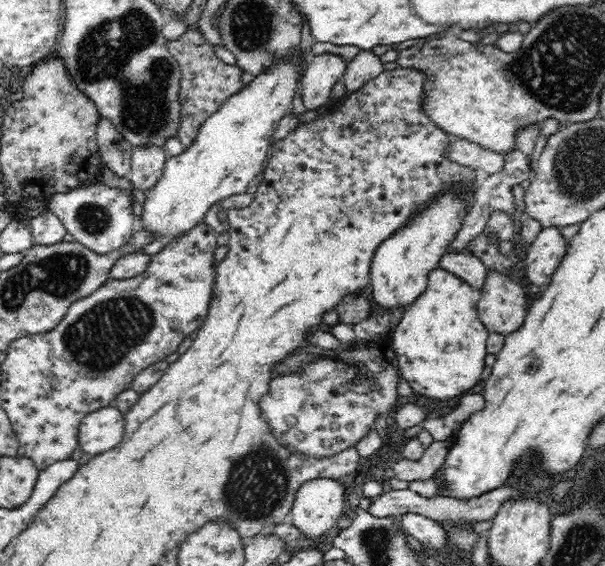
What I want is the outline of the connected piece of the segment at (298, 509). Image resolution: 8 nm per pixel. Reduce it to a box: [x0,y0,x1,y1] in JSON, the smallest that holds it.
[292,479,347,538]

